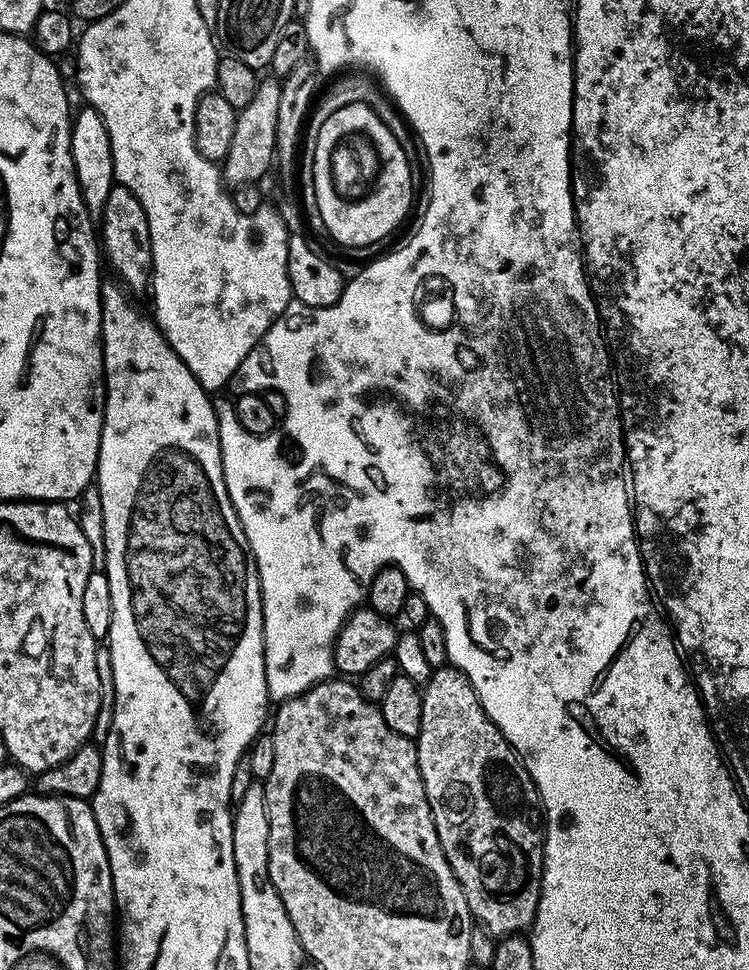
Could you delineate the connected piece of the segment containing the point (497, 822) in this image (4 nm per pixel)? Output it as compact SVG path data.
M445 666L435 669L432 675L428 677L428 683L423 685L422 688L422 726L420 727L420 735L415 737L414 743L418 754L418 766L422 774L422 782L426 786L426 798L430 802L430 810L438 830L438 842L446 854L446 862L450 862L450 870L454 870L454 874L466 894L466 902L472 911L473 921L483 927L493 938L515 936L531 929L540 901L540 883L544 877L546 832L542 827L540 791L536 788L536 783L532 781L531 774L524 767L521 757L516 755L516 751L508 743L508 739L498 731L496 723L488 717L486 710L480 705L478 694L464 672L460 672L457 668L451 666Z

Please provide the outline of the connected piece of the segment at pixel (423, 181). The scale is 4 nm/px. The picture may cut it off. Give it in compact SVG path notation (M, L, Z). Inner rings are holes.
M340 74L335 77L336 80L328 89L319 93L318 99L315 101L314 107L305 123L302 133L303 139L308 142L315 142L318 138L318 130L322 126L322 122L326 122L326 118L330 118L330 114L334 114L334 110L342 110L342 106L350 106L351 104L369 104L378 114L378 118L382 118L382 122L386 122L386 126L390 130L390 134L394 134L398 138L398 142L402 146L402 150L408 156L408 165L412 171L412 187L414 189L414 199L412 202L412 211L406 214L406 218L402 218L402 222L394 231L386 238L382 238L380 243L372 244L366 250L369 257L375 258L384 254L394 254L398 250L402 250L410 242L410 238L414 238L414 234L418 234L418 226L422 226L422 218L426 214L426 206L428 205L428 194L430 191L430 181L428 178L428 162L427 159L418 151L418 141L411 131L405 130L406 121L400 114L400 109L395 103L382 91L381 85L375 79L367 80L364 76L348 76L352 74Z

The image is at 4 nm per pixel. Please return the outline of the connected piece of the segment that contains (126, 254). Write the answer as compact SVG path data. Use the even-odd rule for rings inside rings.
M113 183L110 195L106 197L104 215L98 224L98 240L107 267L109 264L117 272L115 275L122 281L123 287L133 293L140 292L143 288L145 291L149 287L152 271L150 222L146 222L146 210L142 210L142 202L134 198L125 184Z

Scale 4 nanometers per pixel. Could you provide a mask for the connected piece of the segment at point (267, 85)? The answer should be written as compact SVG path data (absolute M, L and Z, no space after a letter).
M276 78L261 79L256 85L254 98L246 107L236 113L234 138L230 141L230 150L222 161L222 180L225 185L232 184L233 189L244 184L260 184L273 167L276 159L276 135L278 134L278 98L281 81Z

